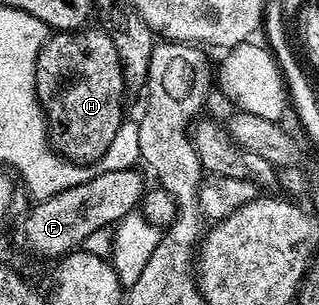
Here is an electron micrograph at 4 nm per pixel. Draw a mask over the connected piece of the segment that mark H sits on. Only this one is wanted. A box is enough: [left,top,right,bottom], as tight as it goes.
[35,29,125,164]

